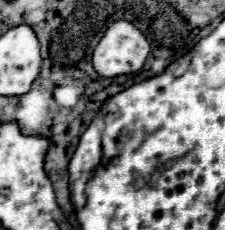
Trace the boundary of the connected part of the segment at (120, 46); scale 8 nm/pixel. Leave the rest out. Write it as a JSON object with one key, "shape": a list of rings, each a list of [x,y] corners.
{"shape":[[[114,20],[94,50],[94,70],[104,76],[136,74],[142,70],[150,52],[146,36],[126,20]]]}

